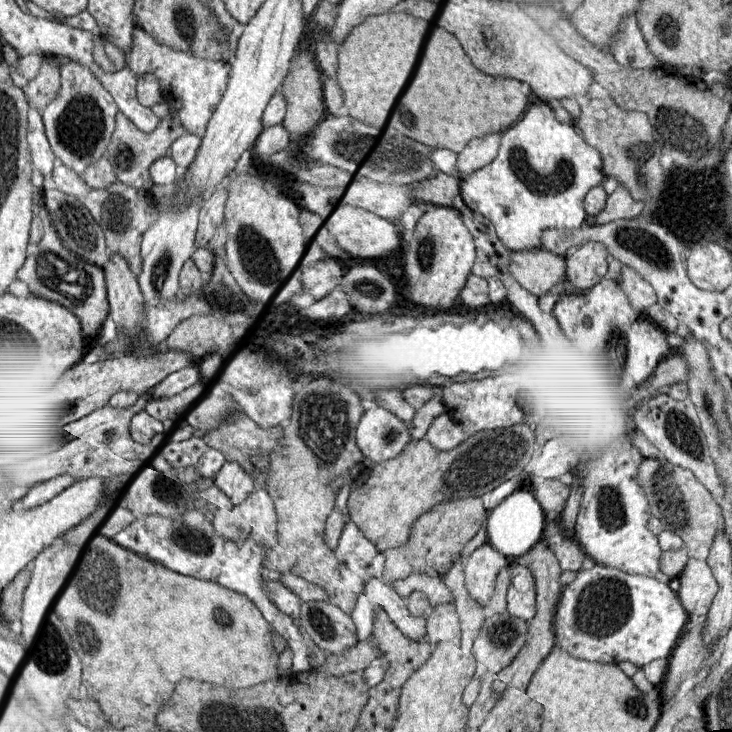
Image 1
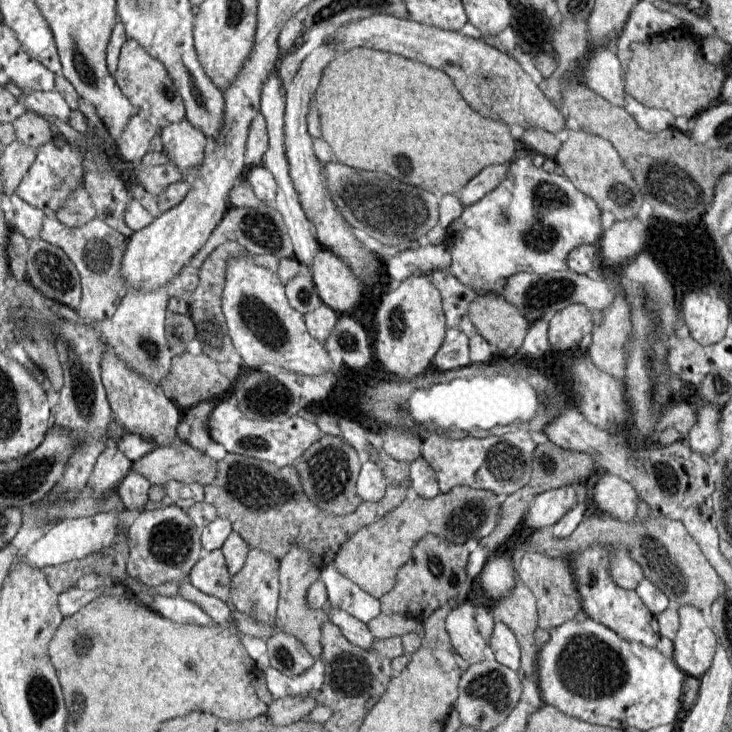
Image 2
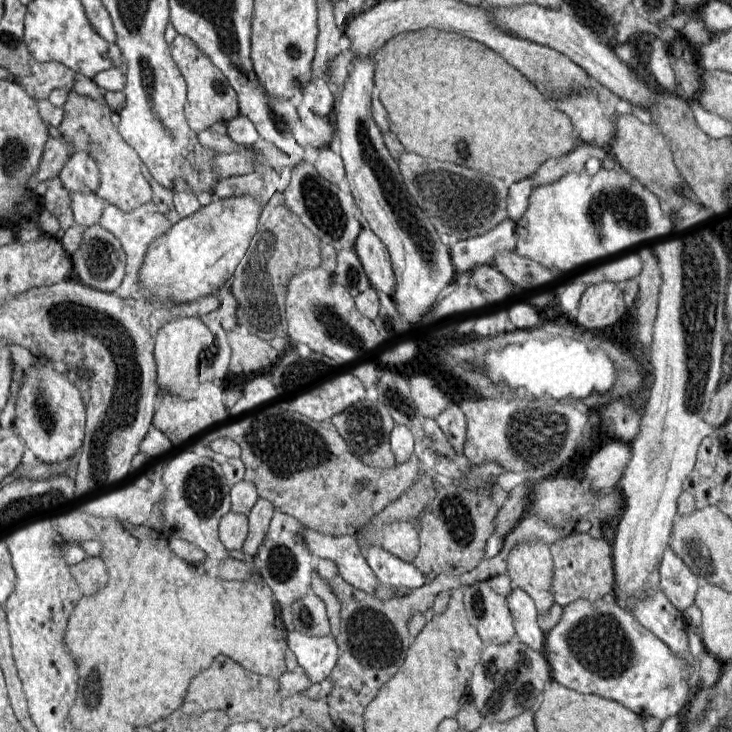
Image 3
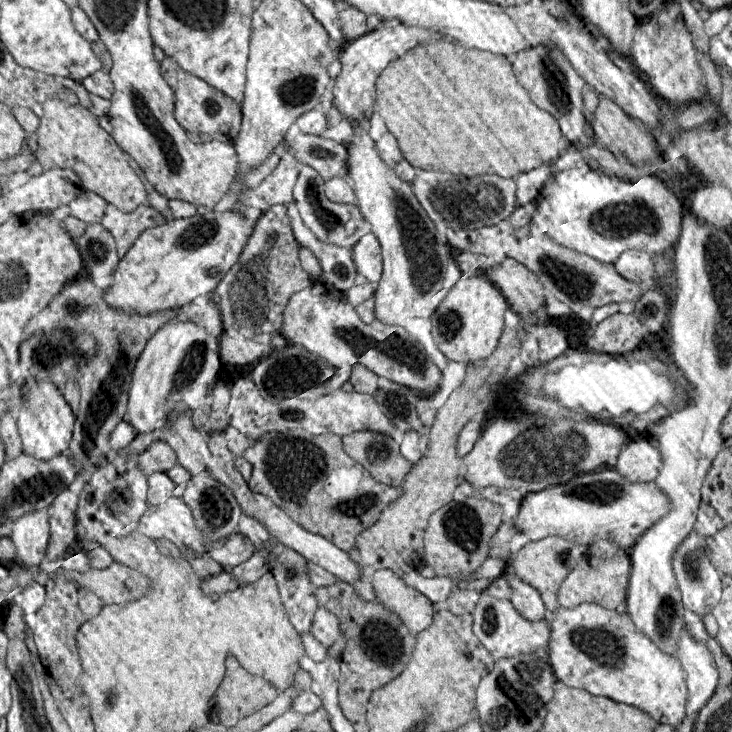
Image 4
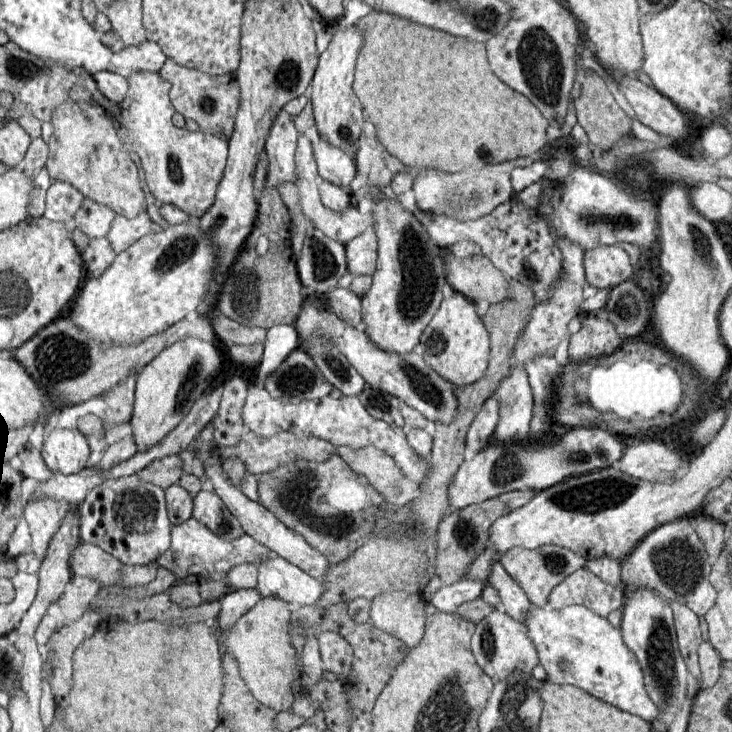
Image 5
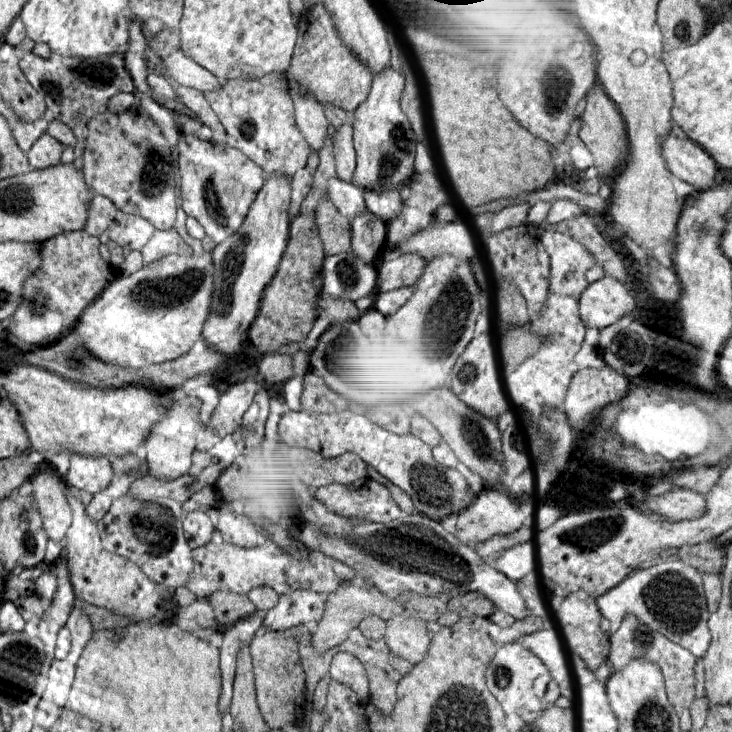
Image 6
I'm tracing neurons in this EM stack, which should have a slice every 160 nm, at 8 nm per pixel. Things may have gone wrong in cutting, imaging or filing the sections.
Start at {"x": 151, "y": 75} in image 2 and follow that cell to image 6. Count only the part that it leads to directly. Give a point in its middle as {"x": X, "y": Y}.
{"x": 258, "y": 113}

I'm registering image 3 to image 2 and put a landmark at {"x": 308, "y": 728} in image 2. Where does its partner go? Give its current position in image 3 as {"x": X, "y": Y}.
{"x": 327, "y": 693}

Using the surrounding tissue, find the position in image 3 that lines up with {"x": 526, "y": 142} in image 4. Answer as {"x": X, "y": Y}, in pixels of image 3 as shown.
{"x": 530, "y": 139}

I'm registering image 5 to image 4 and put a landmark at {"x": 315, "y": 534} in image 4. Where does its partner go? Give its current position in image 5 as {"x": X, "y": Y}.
{"x": 318, "y": 549}

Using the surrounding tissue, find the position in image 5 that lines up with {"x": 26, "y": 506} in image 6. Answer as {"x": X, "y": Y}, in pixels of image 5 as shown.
{"x": 13, "y": 498}

